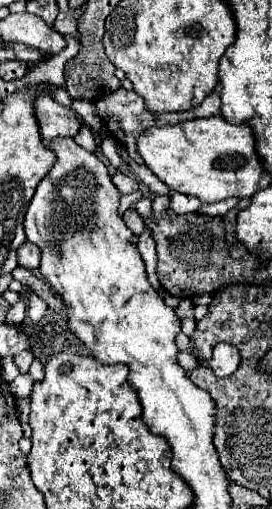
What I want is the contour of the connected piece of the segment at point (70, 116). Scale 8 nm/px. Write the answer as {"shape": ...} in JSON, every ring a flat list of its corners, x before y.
{"shape":[[41,95,37,99,35,111,37,111,37,121,43,139,75,137,83,125,73,109,59,105,49,95]]}

